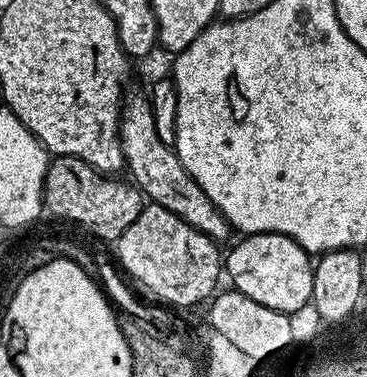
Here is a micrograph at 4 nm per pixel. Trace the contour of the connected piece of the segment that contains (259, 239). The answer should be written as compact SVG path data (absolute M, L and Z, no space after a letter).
M273 232L245 235L226 252L226 276L232 279L231 287L235 291L246 294L246 298L254 298L254 302L262 302L262 306L270 306L270 310L289 314L309 307L313 267L313 257L304 251L297 240Z

